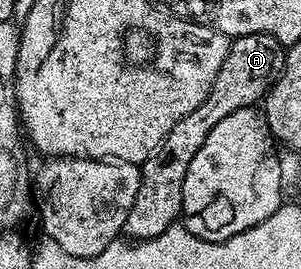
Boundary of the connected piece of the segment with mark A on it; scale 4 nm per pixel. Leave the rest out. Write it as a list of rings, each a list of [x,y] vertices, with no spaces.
[[[248,34],[230,41],[227,60],[223,60],[223,68],[219,68],[219,76],[215,76],[215,84],[211,84],[207,100],[203,100],[195,112],[187,112],[187,116],[183,116],[183,120],[179,120],[179,124],[167,132],[157,151],[140,163],[139,193],[135,195],[135,204],[131,204],[131,212],[127,212],[124,228],[124,233],[130,239],[159,236],[181,218],[183,176],[187,176],[187,168],[191,168],[195,152],[199,152],[208,133],[225,116],[240,109],[256,107],[264,99],[274,80],[281,76],[285,66],[285,51],[284,45],[265,34]]]

